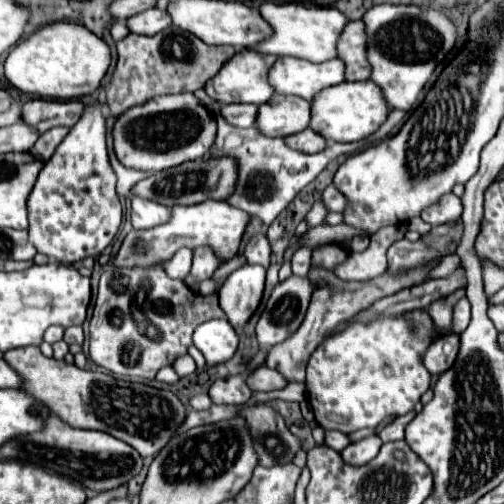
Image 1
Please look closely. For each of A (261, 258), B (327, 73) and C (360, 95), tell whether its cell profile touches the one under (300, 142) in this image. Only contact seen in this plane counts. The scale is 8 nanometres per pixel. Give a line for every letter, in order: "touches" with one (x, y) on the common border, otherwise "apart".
A: apart
B: apart
C: touches (318, 133)

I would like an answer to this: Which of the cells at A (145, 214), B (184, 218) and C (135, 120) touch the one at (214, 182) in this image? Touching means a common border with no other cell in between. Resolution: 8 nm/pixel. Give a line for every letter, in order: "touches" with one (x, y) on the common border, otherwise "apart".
A: touches (152, 201)
B: touches (199, 203)
C: touches (180, 164)

